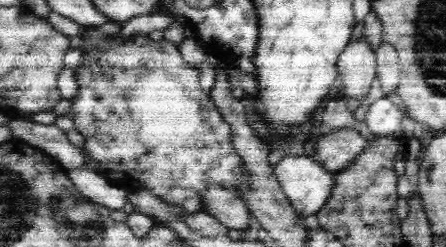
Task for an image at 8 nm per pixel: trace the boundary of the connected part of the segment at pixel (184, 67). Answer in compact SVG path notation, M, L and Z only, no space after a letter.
M91 28L89 32L81 32L81 34L83 34L84 44L80 50L87 50L87 58L83 60L81 68L77 68L77 70L73 69L75 71L75 77L77 77L77 83L79 83L79 90L77 90L75 98L71 101L72 107L70 115L74 121L73 128L84 136L84 150L86 150L89 156L96 159L98 168L111 176L118 174L118 172L123 172L127 176L135 178L137 182L143 182L144 188L150 190L153 195L159 197L164 203L179 206L189 214L205 211L203 199L201 199L201 192L207 186L210 186L210 188L226 188L227 190L232 190L236 193L236 196L243 199L243 190L248 184L247 169L244 168L243 161L239 160L239 155L232 148L231 127L223 121L223 116L215 107L210 95L201 89L201 85L199 85L200 71L189 67L177 45L169 43L164 39L159 42L154 42L148 35L133 35L131 39L127 39L129 40L127 46L121 48L121 46L115 46L115 44L111 46L107 42L109 36L101 36L101 32L97 28Z

